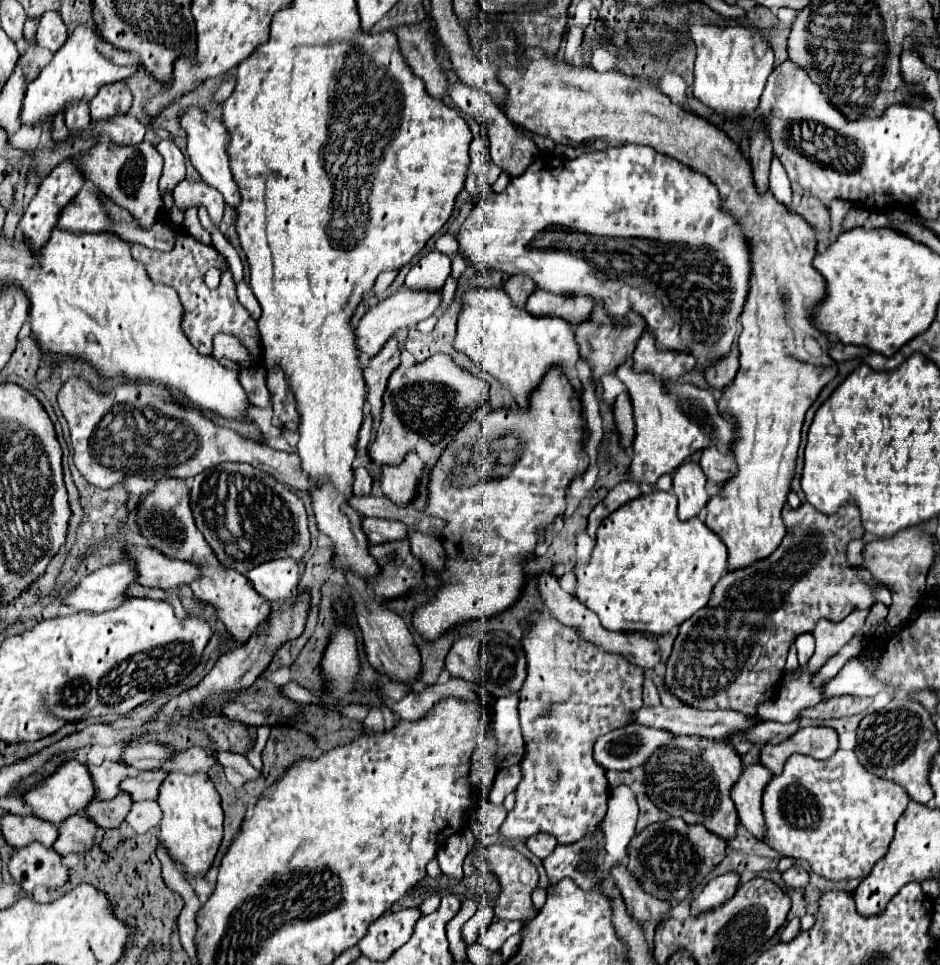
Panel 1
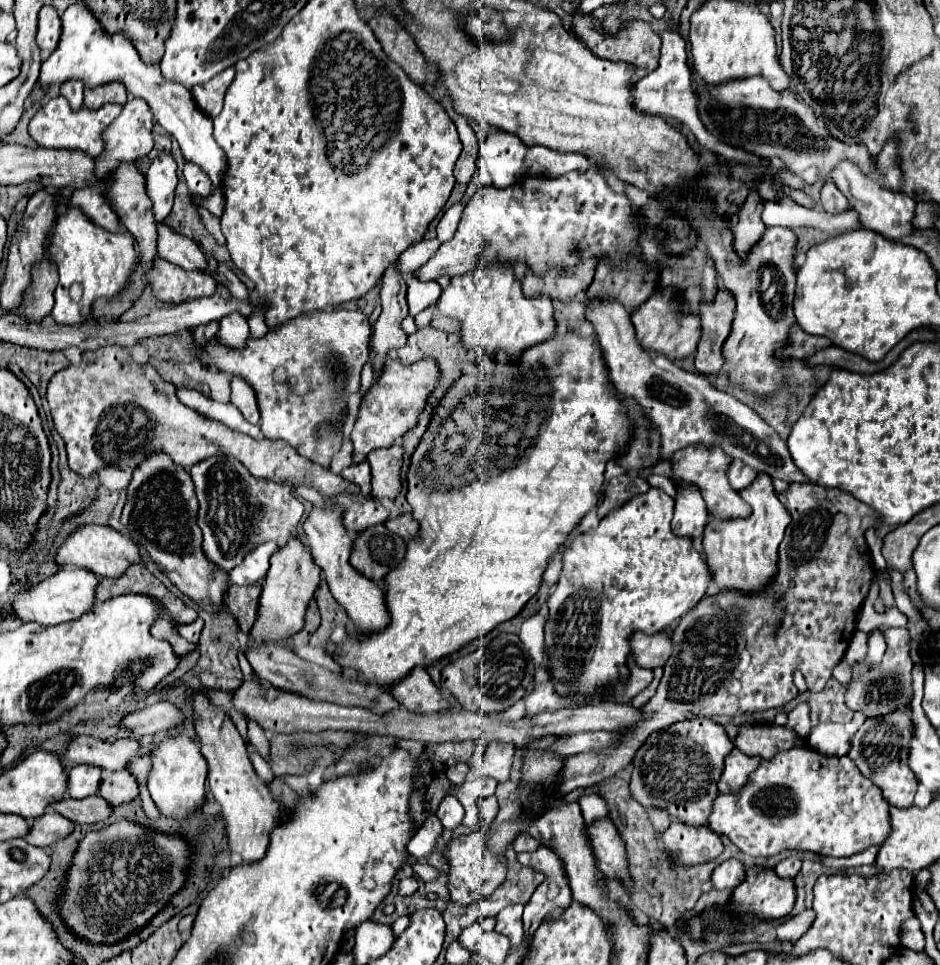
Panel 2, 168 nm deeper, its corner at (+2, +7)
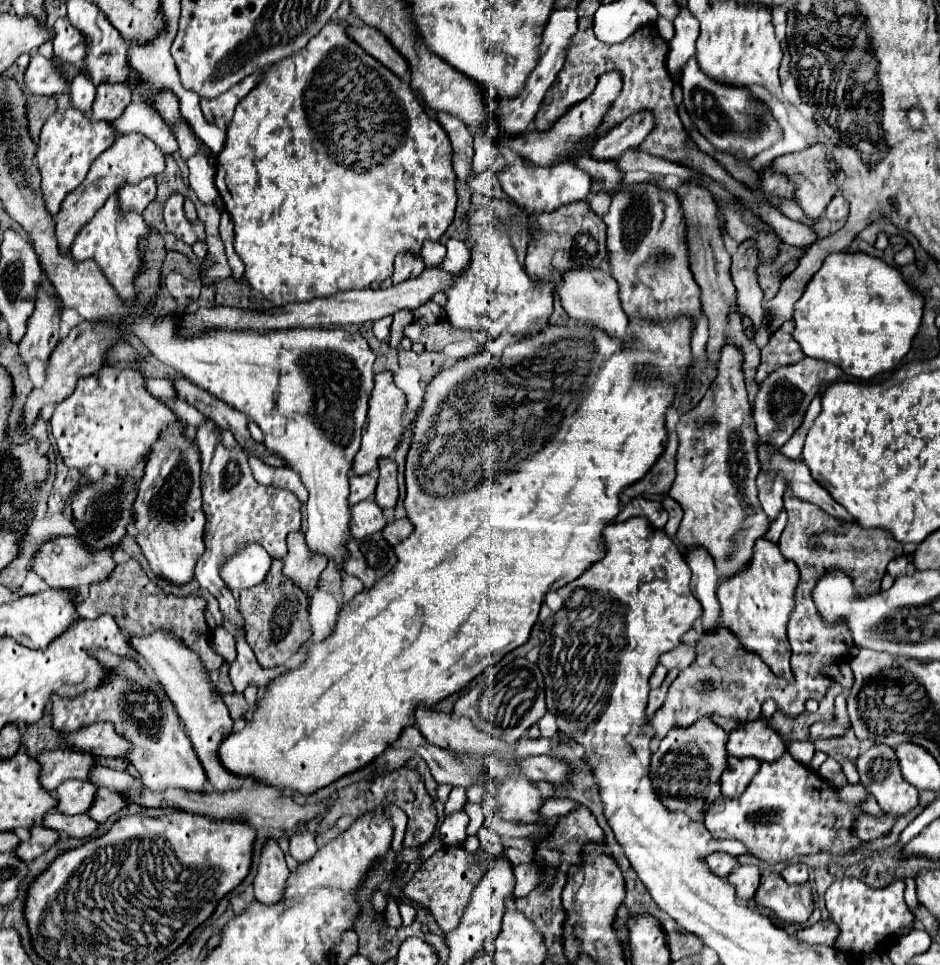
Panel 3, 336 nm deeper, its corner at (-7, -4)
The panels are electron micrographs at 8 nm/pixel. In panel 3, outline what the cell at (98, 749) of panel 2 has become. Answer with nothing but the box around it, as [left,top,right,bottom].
[36,750,94,792]

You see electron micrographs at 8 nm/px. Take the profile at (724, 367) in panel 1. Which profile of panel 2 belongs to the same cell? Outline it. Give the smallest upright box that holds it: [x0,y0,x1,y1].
[695,285,735,375]

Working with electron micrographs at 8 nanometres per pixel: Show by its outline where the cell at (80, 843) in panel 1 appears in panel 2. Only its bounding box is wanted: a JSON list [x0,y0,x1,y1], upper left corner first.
[27,809,75,847]

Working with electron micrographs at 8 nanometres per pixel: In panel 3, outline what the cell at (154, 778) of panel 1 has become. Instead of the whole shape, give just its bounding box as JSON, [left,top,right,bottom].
[88,788,126,824]

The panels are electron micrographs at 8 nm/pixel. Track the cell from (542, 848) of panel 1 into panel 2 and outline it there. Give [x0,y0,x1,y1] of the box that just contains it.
[513,833,541,853]

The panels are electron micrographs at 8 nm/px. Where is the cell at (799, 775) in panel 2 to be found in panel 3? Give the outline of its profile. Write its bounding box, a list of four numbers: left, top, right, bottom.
[704,752,868,862]

